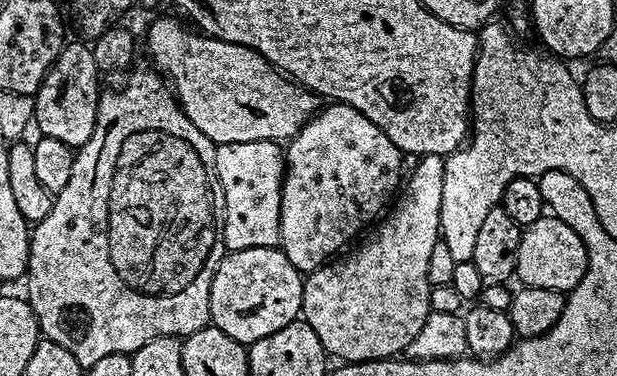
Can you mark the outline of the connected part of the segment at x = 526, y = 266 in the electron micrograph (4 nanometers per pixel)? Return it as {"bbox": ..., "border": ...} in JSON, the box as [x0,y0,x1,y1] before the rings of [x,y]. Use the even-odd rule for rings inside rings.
{"bbox":[515,215,587,294],"border":[[[544,215],[537,219],[537,223],[526,226],[521,235],[521,247],[517,247],[517,267],[515,277],[523,285],[529,287],[549,287],[556,289],[559,293],[566,294],[581,279],[587,270],[587,248],[566,223],[561,223],[561,219],[550,215]]]}

